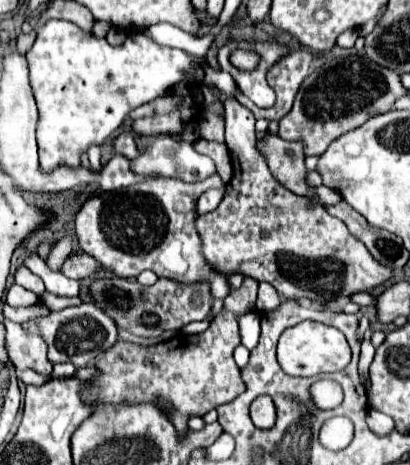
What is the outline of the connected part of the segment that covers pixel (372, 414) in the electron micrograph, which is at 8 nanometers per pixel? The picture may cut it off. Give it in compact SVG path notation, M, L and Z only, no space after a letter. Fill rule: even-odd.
M370 410L368 412L368 426L376 432L376 434L388 434L394 428L394 420L378 410Z

